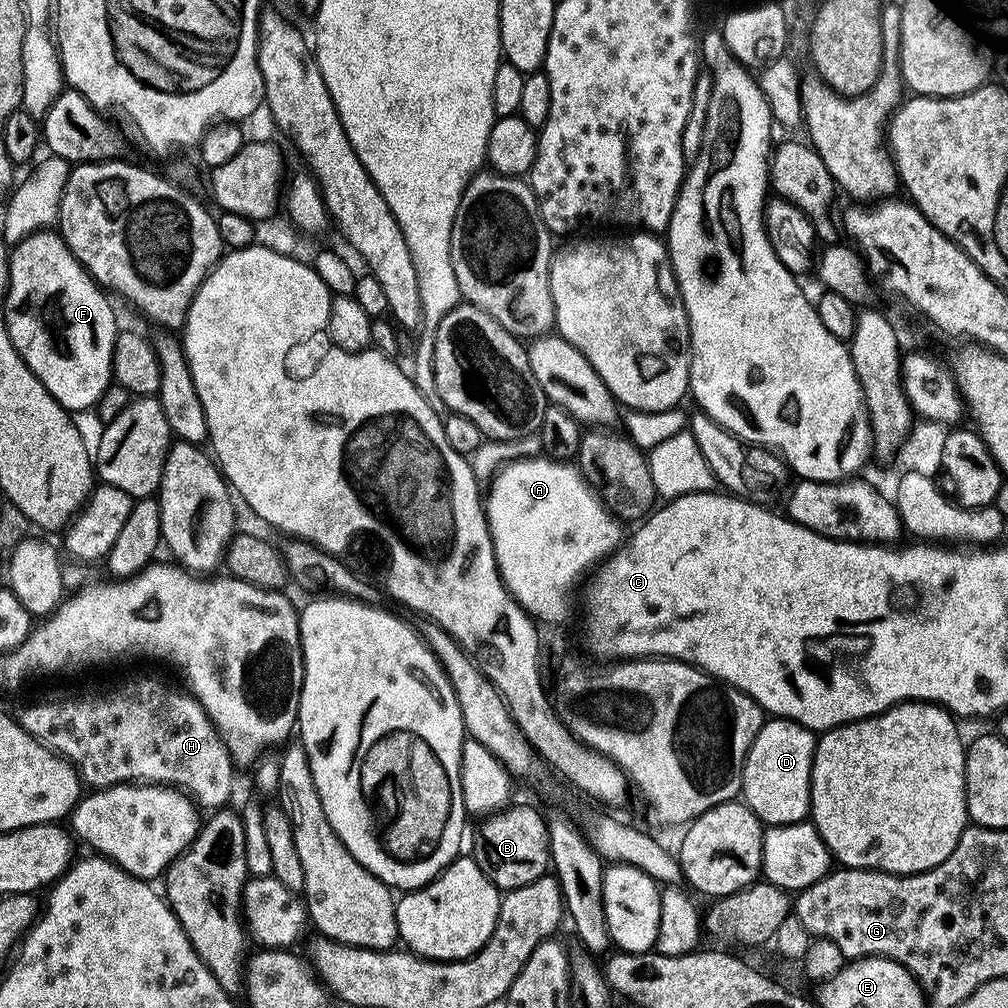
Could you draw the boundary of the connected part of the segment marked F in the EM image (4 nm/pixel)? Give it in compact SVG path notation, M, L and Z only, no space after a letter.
M45 230L30 234L21 244L17 244L11 249L8 258L8 292L2 298L2 304L4 304L2 315L6 318L8 333L18 350L18 354L26 362L26 366L30 366L30 370L42 382L42 386L46 386L46 390L50 390L52 397L72 414L84 412L87 408L95 409L99 405L100 399L104 396L104 392L107 390L109 384L113 383L114 380L112 355L115 350L118 326L116 326L116 312L112 309L111 302L104 297L104 292L105 289L97 284L93 280L92 275L76 261L74 254L66 246L64 239L55 231Z

